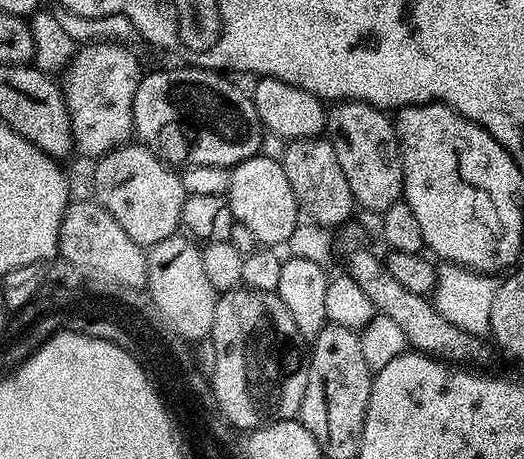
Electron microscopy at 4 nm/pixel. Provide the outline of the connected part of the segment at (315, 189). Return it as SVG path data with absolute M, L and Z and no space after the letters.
M325 136L286 142L281 163L284 175L288 175L292 195L296 195L298 212L307 222L314 222L315 225L334 231L337 225L342 225L350 216L355 216L356 202L352 187L348 187L348 178L340 168L340 159L336 159L336 147L332 147Z

